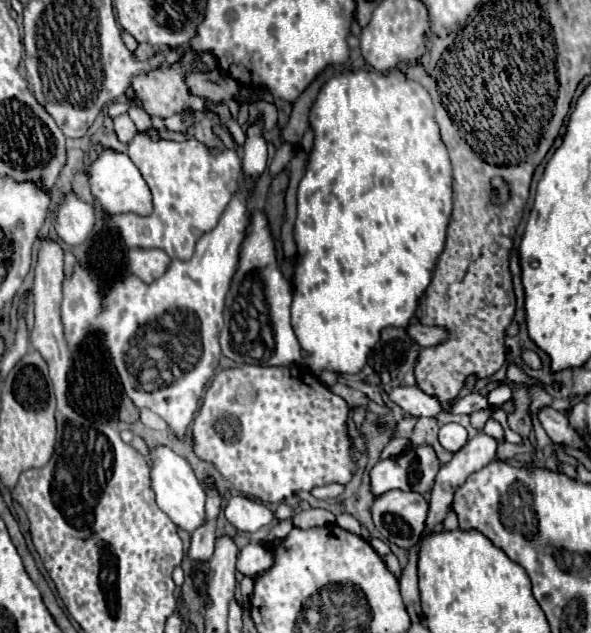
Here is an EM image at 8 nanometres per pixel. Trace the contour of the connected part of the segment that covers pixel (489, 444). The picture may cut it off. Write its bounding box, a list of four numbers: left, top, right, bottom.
[426,432,496,530]

